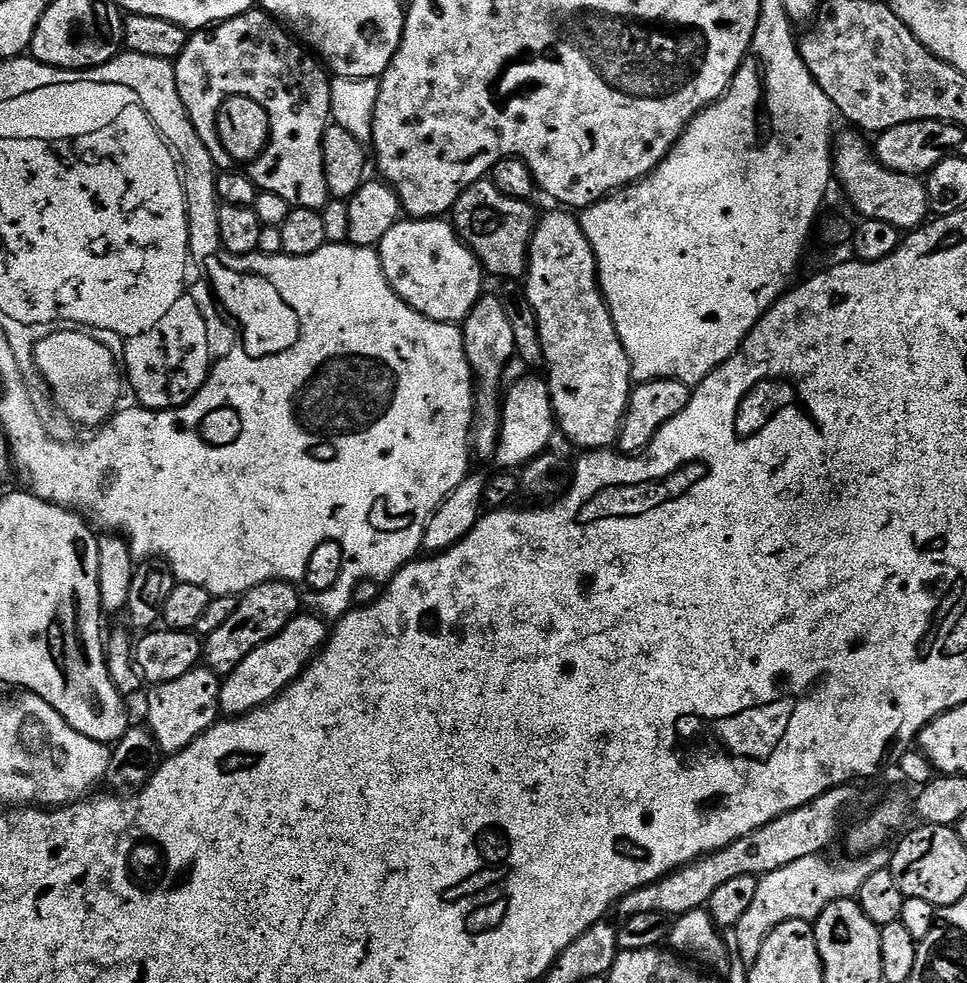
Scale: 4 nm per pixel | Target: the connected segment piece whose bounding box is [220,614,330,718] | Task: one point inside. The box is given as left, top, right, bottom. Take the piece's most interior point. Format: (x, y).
(269, 669)

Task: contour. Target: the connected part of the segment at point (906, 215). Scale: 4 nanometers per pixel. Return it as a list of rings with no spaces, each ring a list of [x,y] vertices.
[[[847,131],[835,137],[832,163],[835,179],[844,187],[849,202],[861,212],[863,219],[882,218],[901,230],[919,228],[930,216],[927,183],[921,177],[907,176],[886,167],[876,159],[869,141],[867,144],[859,131]]]

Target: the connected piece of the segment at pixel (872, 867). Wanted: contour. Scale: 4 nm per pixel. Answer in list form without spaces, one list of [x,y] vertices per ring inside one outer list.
[[[885,846],[875,848],[872,852],[865,852],[857,855],[852,860],[827,860],[827,855],[821,854],[811,856],[810,858],[798,858],[798,862],[790,862],[790,866],[782,866],[782,870],[774,870],[767,872],[765,876],[758,879],[758,890],[754,893],[754,903],[746,909],[746,914],[737,922],[734,935],[736,935],[736,948],[734,944],[734,952],[738,957],[739,963],[752,965],[758,958],[759,952],[762,950],[762,942],[766,942],[766,938],[775,928],[782,926],[782,922],[790,922],[791,920],[806,920],[815,922],[822,914],[822,910],[826,910],[826,906],[830,906],[836,900],[851,900],[859,897],[862,886],[866,883],[866,878],[878,874],[878,870],[886,870],[892,866],[891,847]]]

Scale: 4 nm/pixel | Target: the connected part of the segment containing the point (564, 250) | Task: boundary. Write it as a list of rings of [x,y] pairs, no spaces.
[[[556,210],[539,217],[532,241],[528,247],[526,291],[530,306],[538,318],[538,330],[542,338],[544,364],[548,368],[546,387],[551,395],[552,411],[557,427],[582,450],[604,450],[619,441],[621,420],[625,416],[629,395],[632,393],[632,363],[618,338],[618,330],[604,296],[600,293],[600,281],[596,275],[596,255],[582,230],[579,219],[571,211]]]

